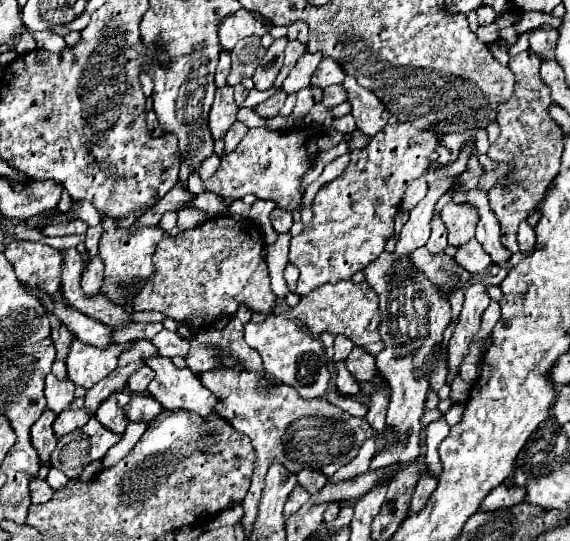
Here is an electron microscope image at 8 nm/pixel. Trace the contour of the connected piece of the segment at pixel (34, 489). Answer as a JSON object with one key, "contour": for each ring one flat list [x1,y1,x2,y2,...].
{"contour":[[32,478,30,482,30,494,32,494,32,502,36,504,44,504,48,498,52,498,54,490,48,486,48,482,44,478]]}

